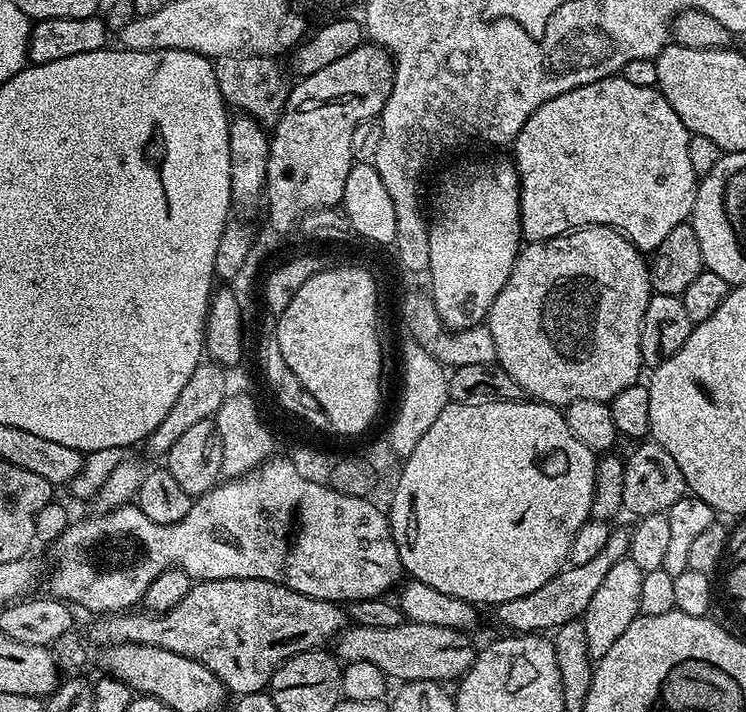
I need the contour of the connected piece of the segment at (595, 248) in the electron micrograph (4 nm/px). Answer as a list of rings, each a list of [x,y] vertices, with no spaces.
[[[591,224],[588,228],[573,228],[549,240],[534,240],[525,243],[516,256],[514,270],[510,270],[510,278],[506,278],[506,287],[494,298],[486,317],[486,327],[494,334],[494,350],[496,363],[510,374],[521,387],[523,395],[542,404],[567,406],[574,402],[593,400],[594,402],[611,402],[615,396],[622,394],[626,386],[637,383],[641,379],[640,368],[645,367],[642,358],[642,318],[646,318],[646,306],[653,296],[652,279],[648,277],[650,264],[645,253],[636,248],[621,232],[615,228],[607,228],[601,224]]]

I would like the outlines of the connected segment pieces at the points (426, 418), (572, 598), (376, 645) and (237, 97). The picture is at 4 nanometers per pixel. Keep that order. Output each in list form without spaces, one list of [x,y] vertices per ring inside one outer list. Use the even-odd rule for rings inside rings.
[[[405,339],[402,346],[402,390],[396,414],[388,432],[388,442],[403,460],[413,453],[419,439],[430,430],[430,425],[450,402],[448,396],[448,377],[444,366],[434,359],[416,340]]]
[[[613,527],[606,538],[606,546],[602,546],[602,550],[597,556],[590,558],[590,562],[565,566],[554,578],[550,578],[550,582],[538,586],[534,594],[510,598],[510,602],[495,605],[497,622],[512,634],[544,634],[566,622],[581,619],[586,606],[590,606],[590,598],[594,598],[599,584],[606,579],[606,573],[614,566],[614,562],[627,557],[631,537],[631,531],[627,527]]]
[[[405,622],[398,626],[362,626],[352,624],[345,627],[334,641],[334,655],[344,664],[350,662],[374,662],[378,670],[396,682],[409,680],[434,680],[437,682],[459,681],[471,664],[476,661],[477,645],[472,645],[468,637],[458,629],[448,629],[446,626],[420,625]]]
[[[237,54],[234,56],[218,56],[214,60],[216,74],[216,91],[229,109],[245,116],[253,116],[258,123],[265,126],[276,124],[283,114],[284,104],[290,91],[289,73],[276,65],[271,56],[253,56]]]

